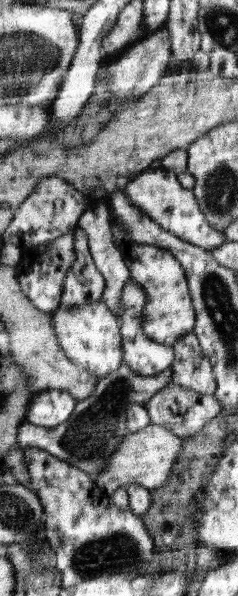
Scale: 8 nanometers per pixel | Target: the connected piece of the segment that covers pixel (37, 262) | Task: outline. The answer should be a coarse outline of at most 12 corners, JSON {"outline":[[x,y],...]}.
{"outline":[[75,235],[25,247],[19,284],[49,314],[77,261]]}

